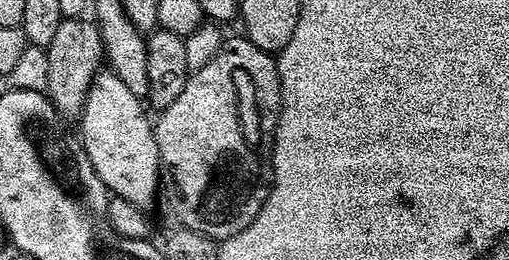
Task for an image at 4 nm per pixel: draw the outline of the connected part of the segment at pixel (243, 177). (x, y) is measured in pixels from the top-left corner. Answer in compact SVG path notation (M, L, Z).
M243 35L229 36L221 43L218 55L214 55L214 59L210 59L210 63L202 67L202 71L189 76L186 87L182 87L182 95L178 95L178 99L174 99L170 107L159 110L158 116L154 121L156 142L160 152L160 164L166 174L166 185L172 188L168 201L172 204L177 219L180 220L177 222L185 229L213 239L233 237L238 235L238 231L250 227L254 215L258 215L262 203L268 198L269 189L272 188L272 142L276 136L276 121L280 117L280 73L276 70L273 54L254 47L254 43L250 43Z

